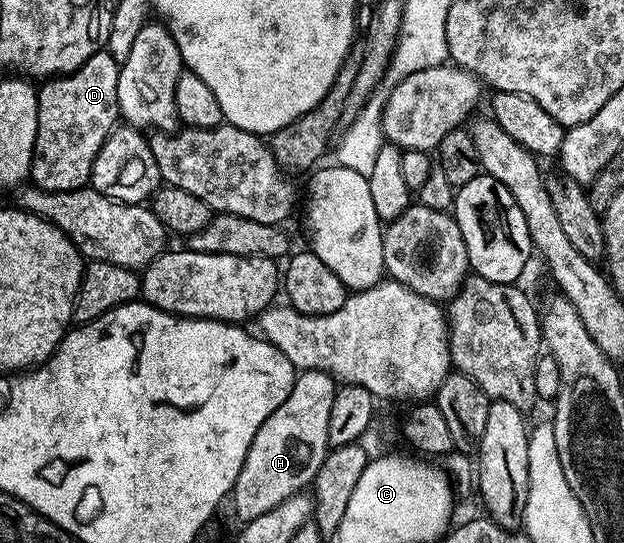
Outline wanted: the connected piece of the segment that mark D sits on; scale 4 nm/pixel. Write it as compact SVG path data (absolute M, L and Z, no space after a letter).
M106 49L94 53L69 75L52 77L36 96L38 133L32 154L31 182L44 191L77 191L92 177L94 157L121 118L118 105L120 64Z

